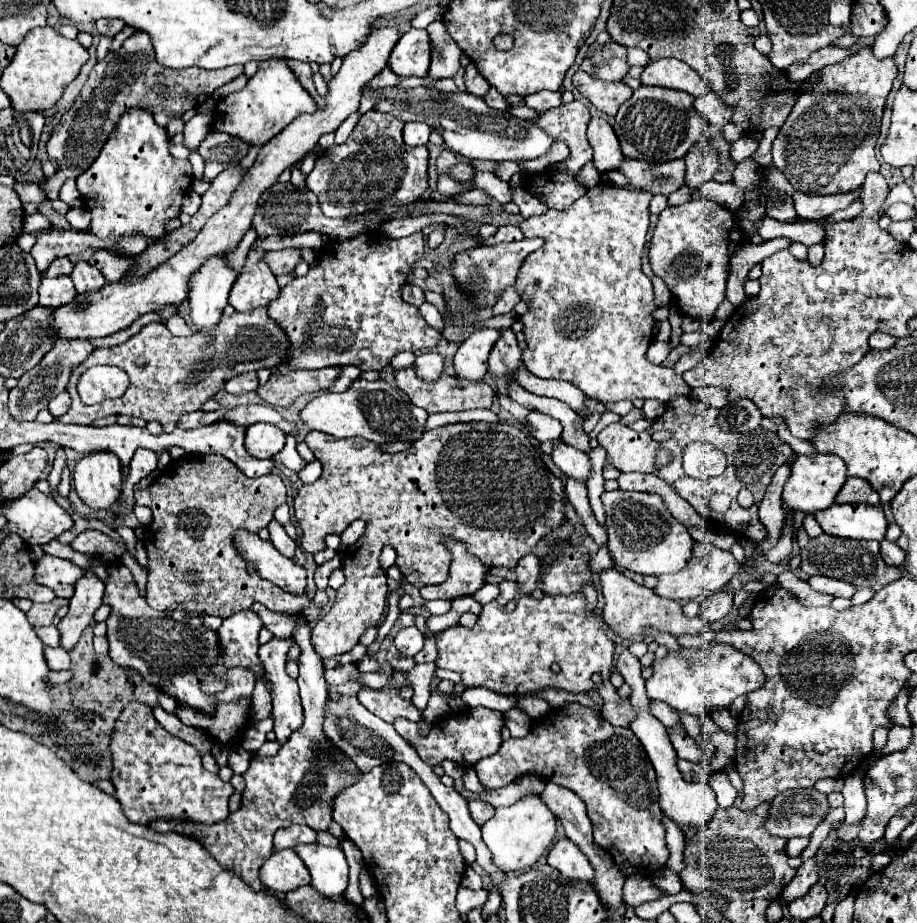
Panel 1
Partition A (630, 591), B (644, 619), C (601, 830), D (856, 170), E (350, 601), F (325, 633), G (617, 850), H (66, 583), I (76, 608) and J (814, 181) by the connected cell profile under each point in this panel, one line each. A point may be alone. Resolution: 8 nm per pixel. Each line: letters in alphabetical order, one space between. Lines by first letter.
A B
C G
D J
E F
H
I

